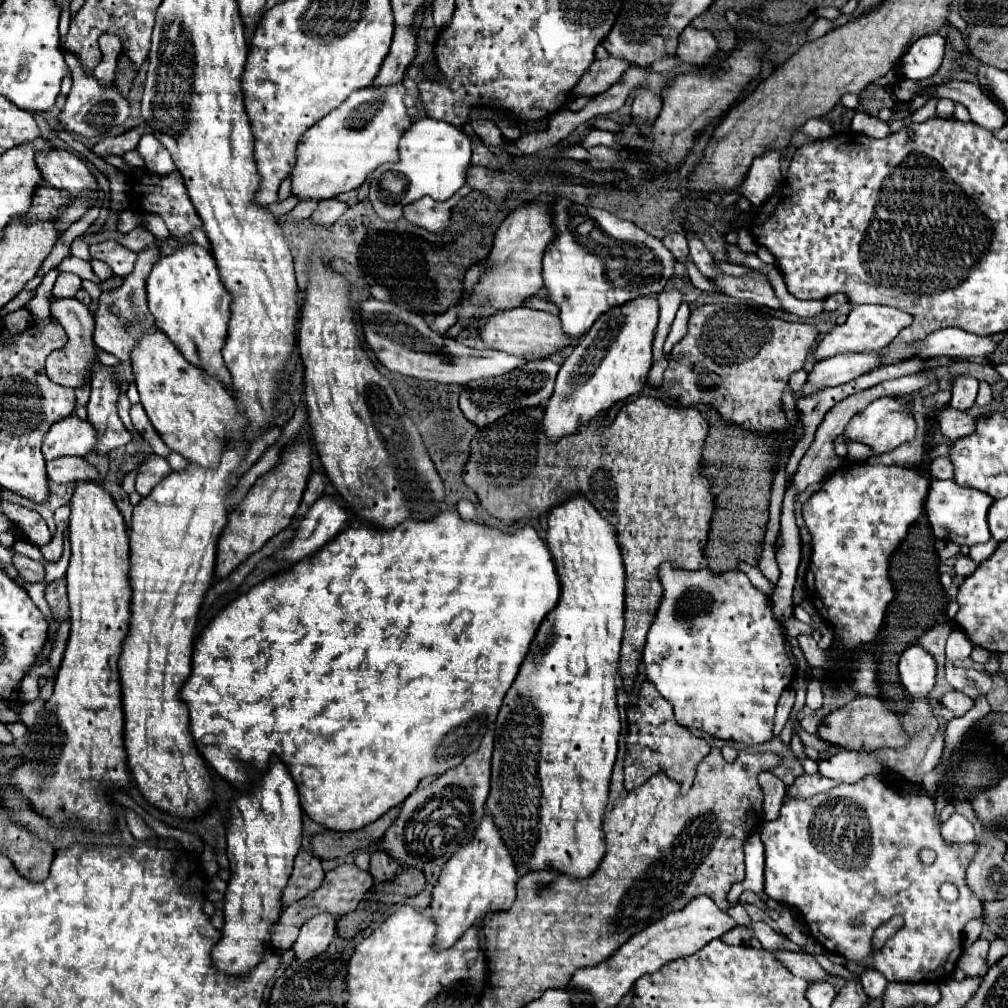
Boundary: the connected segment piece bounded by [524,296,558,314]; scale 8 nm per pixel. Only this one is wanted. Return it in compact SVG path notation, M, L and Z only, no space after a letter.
M532 296L532 298L528 298L528 300L524 302L524 306L538 308L538 310L546 310L546 312L552 312L552 314L556 314L556 310L558 310L554 304L550 306L550 302L546 302L546 300L540 298L540 296Z

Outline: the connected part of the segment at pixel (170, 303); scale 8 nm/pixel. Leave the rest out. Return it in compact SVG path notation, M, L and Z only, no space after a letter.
M180 242L168 256L160 256L146 280L148 308L156 326L174 342L188 362L230 386L230 372L222 360L222 346L230 320L230 294L220 282L212 254L196 242Z

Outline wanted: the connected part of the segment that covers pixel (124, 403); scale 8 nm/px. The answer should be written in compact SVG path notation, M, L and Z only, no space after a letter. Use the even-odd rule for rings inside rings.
M120 394L120 400L118 400L118 412L120 412L120 418L122 418L122 422L126 424L126 428L128 430L132 430L134 426L132 426L132 422L130 422L130 414L128 414L128 410L130 410L130 400L126 398L126 394Z

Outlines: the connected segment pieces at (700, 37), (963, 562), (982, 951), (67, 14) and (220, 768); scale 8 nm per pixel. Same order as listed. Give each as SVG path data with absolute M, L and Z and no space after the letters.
M692 26L684 28L680 34L678 56L694 66L706 66L718 52L718 42L708 30L696 30Z
M960 556L960 558L956 560L956 564L954 564L954 570L956 570L956 574L960 574L960 576L970 576L970 574L976 570L976 564L974 564L968 556Z
M978 938L972 946L968 946L962 954L962 958L958 960L958 968L964 970L968 976L980 976L986 972L984 964L986 964L986 954L988 954L988 946L990 942L984 938Z
M65 2L63 4L63 9L61 11L61 16L59 20L59 34L61 38L65 37L69 30L69 26L71 22L71 12L69 7L70 7L70 3Z
M446 510L434 516L434 520L404 520L394 528L376 528L370 524L346 528L312 558L266 578L262 584L236 598L196 637L192 676L180 692L190 710L194 744L212 768L238 790L244 790L248 784L242 764L264 768L270 754L278 756L296 782L304 812L314 822L338 832L360 830L404 802L422 778L440 776L478 750L482 736L498 716L502 698L514 682L542 618L558 604L558 598L560 580L554 558L546 542L528 524L510 534L476 520L464 520L458 512Z

